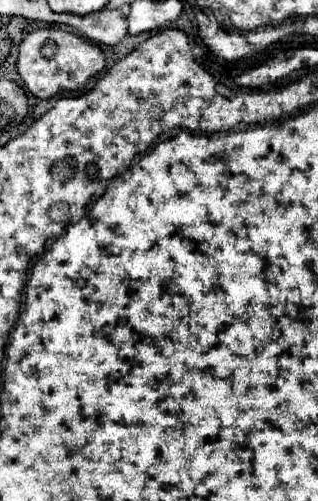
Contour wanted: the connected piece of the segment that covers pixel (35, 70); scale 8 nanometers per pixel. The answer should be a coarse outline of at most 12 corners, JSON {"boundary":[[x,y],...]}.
{"boundary":[[64,29],[30,31],[18,73],[38,99],[80,91],[104,55]]}

